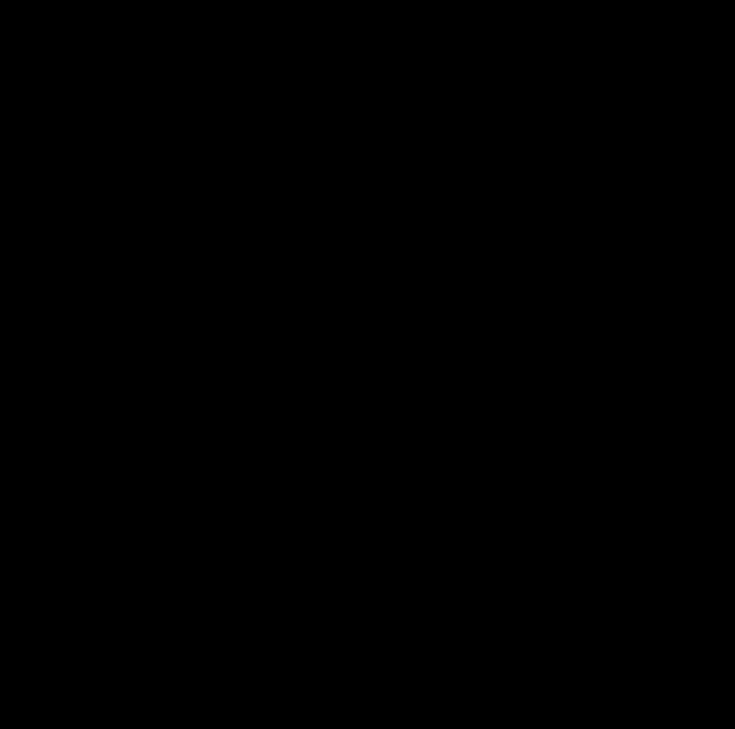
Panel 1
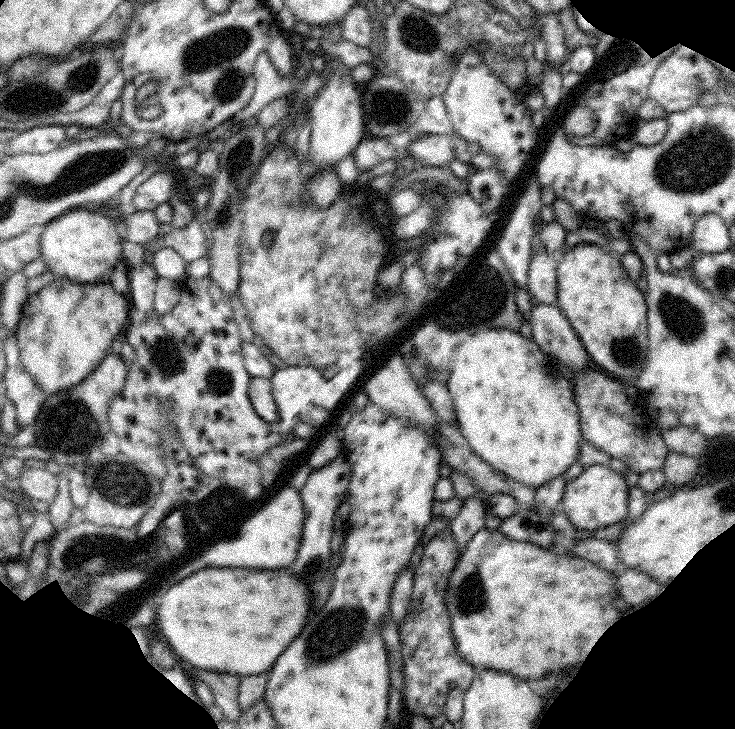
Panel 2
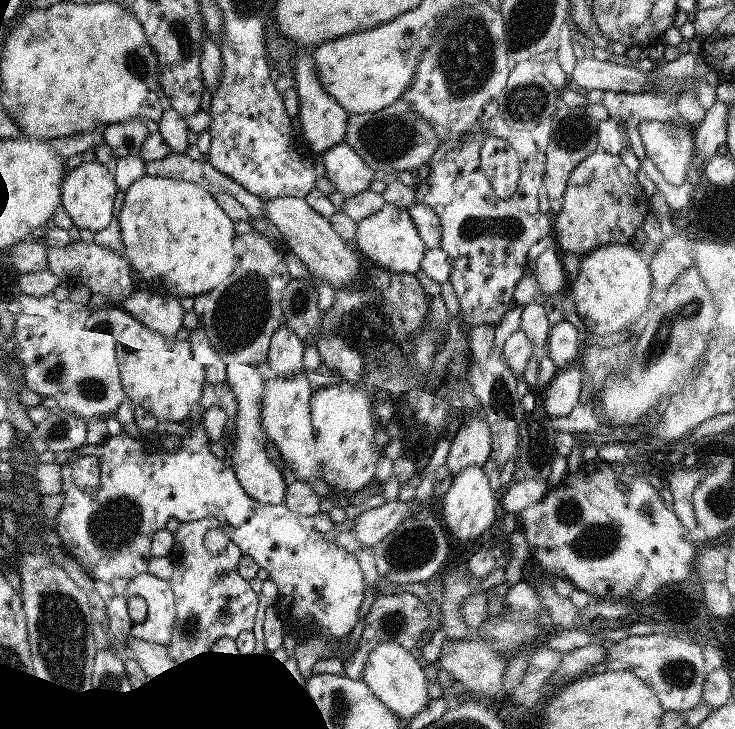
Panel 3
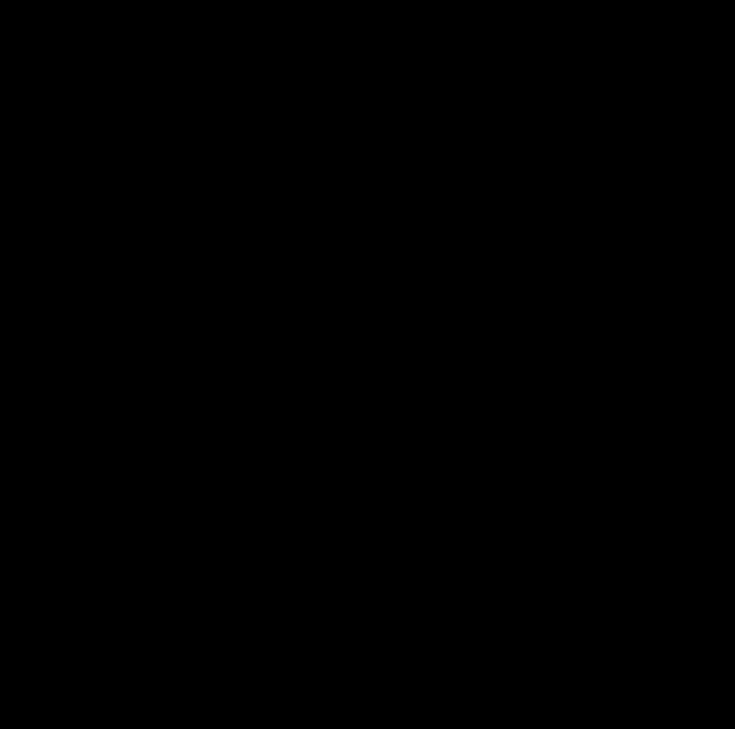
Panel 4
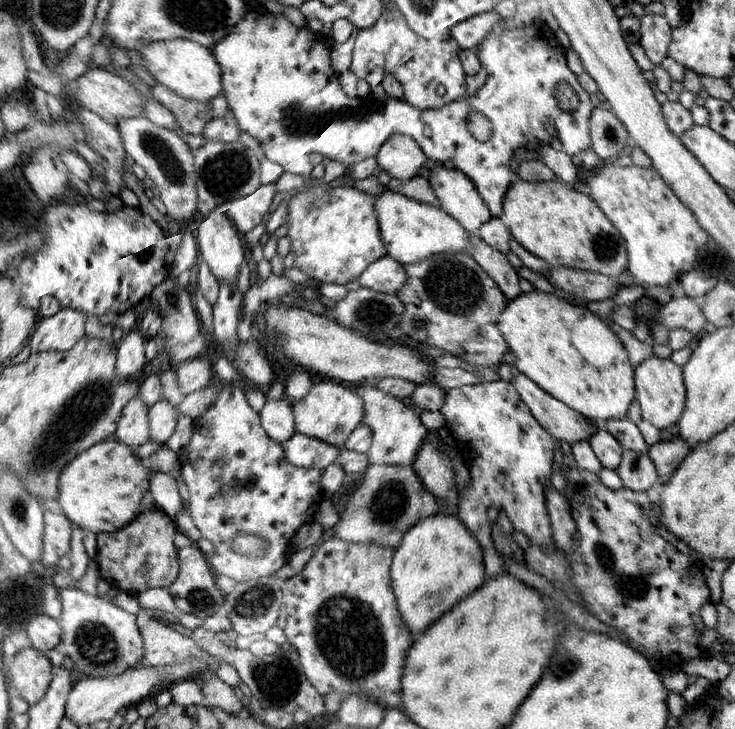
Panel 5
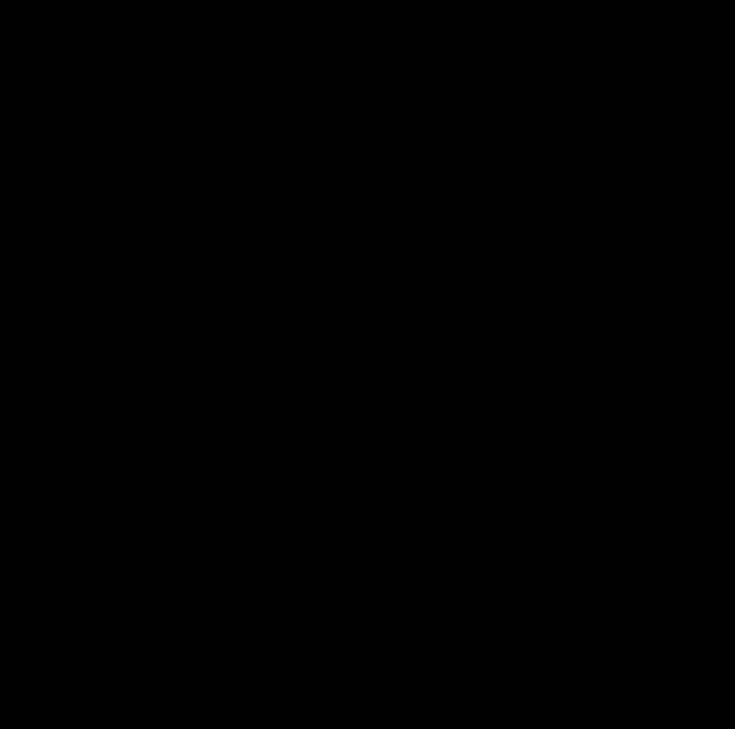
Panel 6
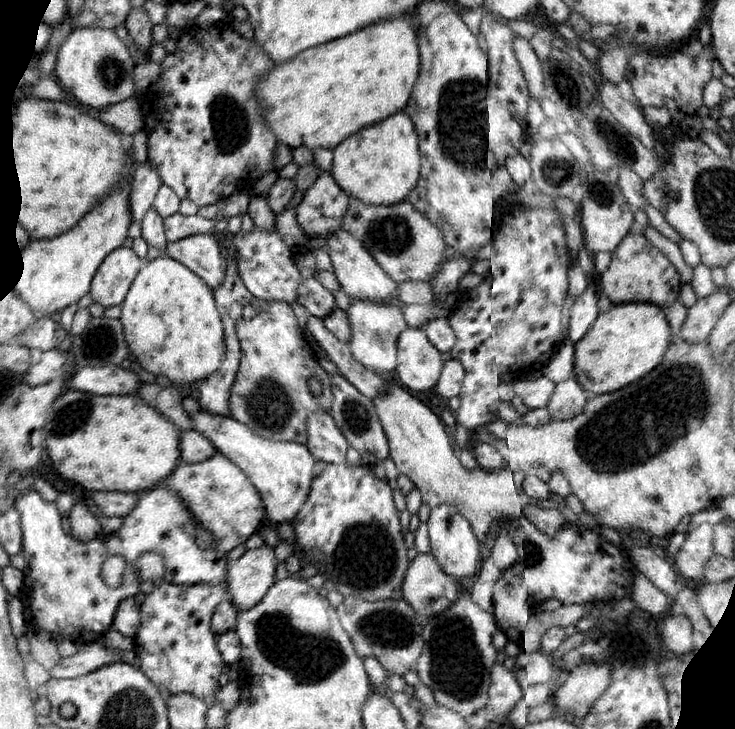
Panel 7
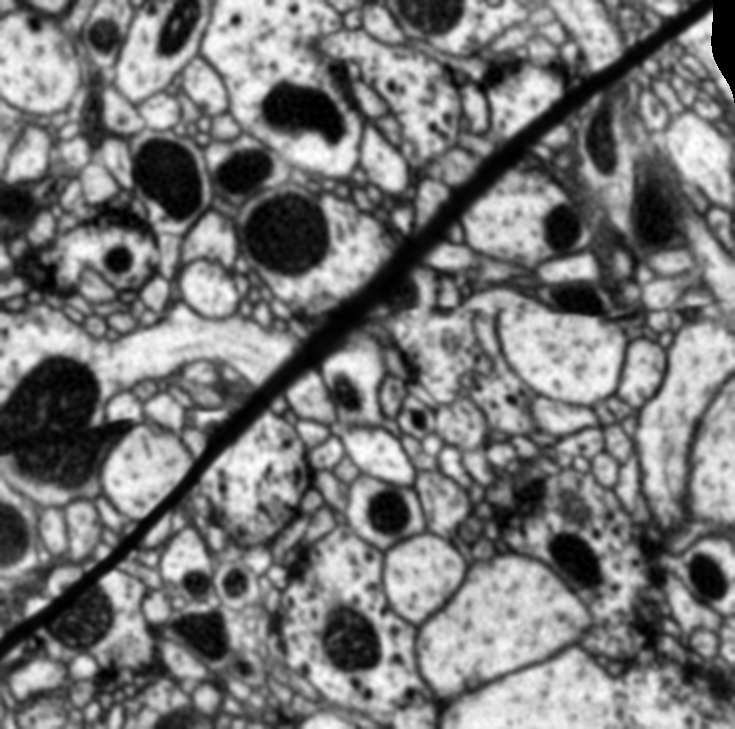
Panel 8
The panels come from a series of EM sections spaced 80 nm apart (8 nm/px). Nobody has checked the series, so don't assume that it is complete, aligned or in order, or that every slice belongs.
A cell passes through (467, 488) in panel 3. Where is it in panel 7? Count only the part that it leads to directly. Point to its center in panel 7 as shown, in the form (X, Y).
(451, 539)

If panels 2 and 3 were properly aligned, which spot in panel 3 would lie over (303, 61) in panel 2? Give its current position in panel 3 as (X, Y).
(511, 550)

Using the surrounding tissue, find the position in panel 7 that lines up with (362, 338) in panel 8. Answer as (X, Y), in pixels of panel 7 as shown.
(351, 382)

